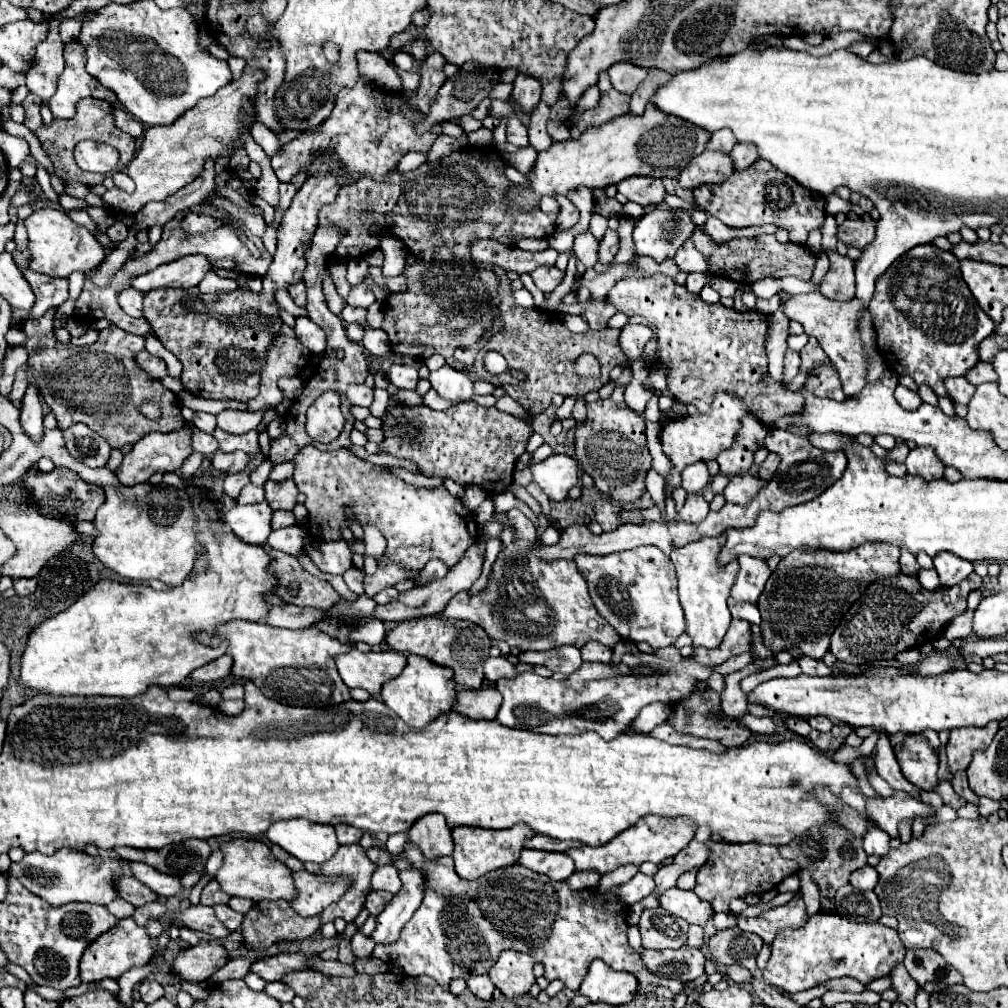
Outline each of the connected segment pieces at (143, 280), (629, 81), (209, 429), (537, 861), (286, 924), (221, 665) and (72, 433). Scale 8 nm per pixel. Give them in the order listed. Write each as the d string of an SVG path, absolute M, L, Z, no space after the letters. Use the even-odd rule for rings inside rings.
M185 256L177 262L157 266L151 272L145 272L133 278L133 288L147 292L153 288L191 288L197 286L207 272L213 270L213 262L205 256Z
M619 62L613 64L611 70L607 70L611 76L611 84L615 90L625 92L625 94L633 94L637 84L641 84L641 80L647 76L647 70L633 66L629 62Z
M195 412L191 424L195 424L199 430L203 430L207 434L213 434L213 430L217 426L215 424L215 416L213 414L207 414L207 412Z
M523 850L519 864L529 866L539 874L547 874L553 880L567 880L575 872L571 856L561 852L543 852L543 850Z
M283 900L283 910L279 902L259 902L255 904L243 920L243 938L249 948L269 948L279 940L297 940L313 936L321 928L321 918L299 916L293 906Z
M225 654L225 656L217 658L217 660L213 660L213 662L209 662L209 664L201 666L201 668L197 668L197 670L195 670L191 676L193 676L195 680L199 680L199 682L211 682L211 680L219 680L219 678L229 676L231 666L233 666L231 656L229 656L229 654Z
M73 424L65 430L65 446L73 458L89 468L105 466L111 452L111 446L85 424Z

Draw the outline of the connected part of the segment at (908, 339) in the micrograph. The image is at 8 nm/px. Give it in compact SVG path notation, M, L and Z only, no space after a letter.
M933 244L915 246L903 254L883 276L879 276L875 296L869 302L869 312L877 332L877 350L881 358L885 358L885 366L895 374L909 374L917 384L927 384L937 396L949 396L943 386L945 378L965 376L965 372L979 362L977 346L995 330L995 322L989 320L963 282L955 254Z

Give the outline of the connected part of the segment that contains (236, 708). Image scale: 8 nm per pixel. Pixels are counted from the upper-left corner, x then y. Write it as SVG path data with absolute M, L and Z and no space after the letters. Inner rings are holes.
M221 700L221 702L217 704L217 708L219 708L223 714L227 714L227 716L237 716L237 714L243 712L245 704L243 704L243 700Z

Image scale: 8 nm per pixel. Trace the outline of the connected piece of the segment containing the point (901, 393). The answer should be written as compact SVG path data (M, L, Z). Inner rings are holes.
M897 386L895 388L895 400L905 410L915 410L921 404L919 394L915 394L915 392L911 392L911 390L903 388L903 386Z

